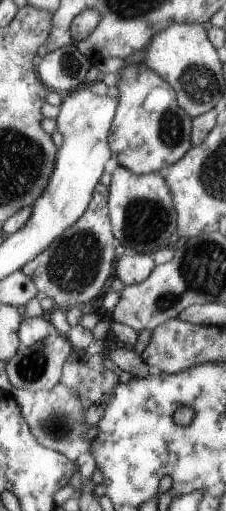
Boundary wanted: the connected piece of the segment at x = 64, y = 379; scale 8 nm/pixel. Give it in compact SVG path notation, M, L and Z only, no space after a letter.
M103 339L94 340L93 344L85 350L75 350L63 364L61 368L61 378L59 383L63 383L69 388L75 389L81 399L86 414L86 423L88 426L97 425L105 412L106 404L113 394L114 388L119 383L119 376L103 365L106 359L108 344Z

